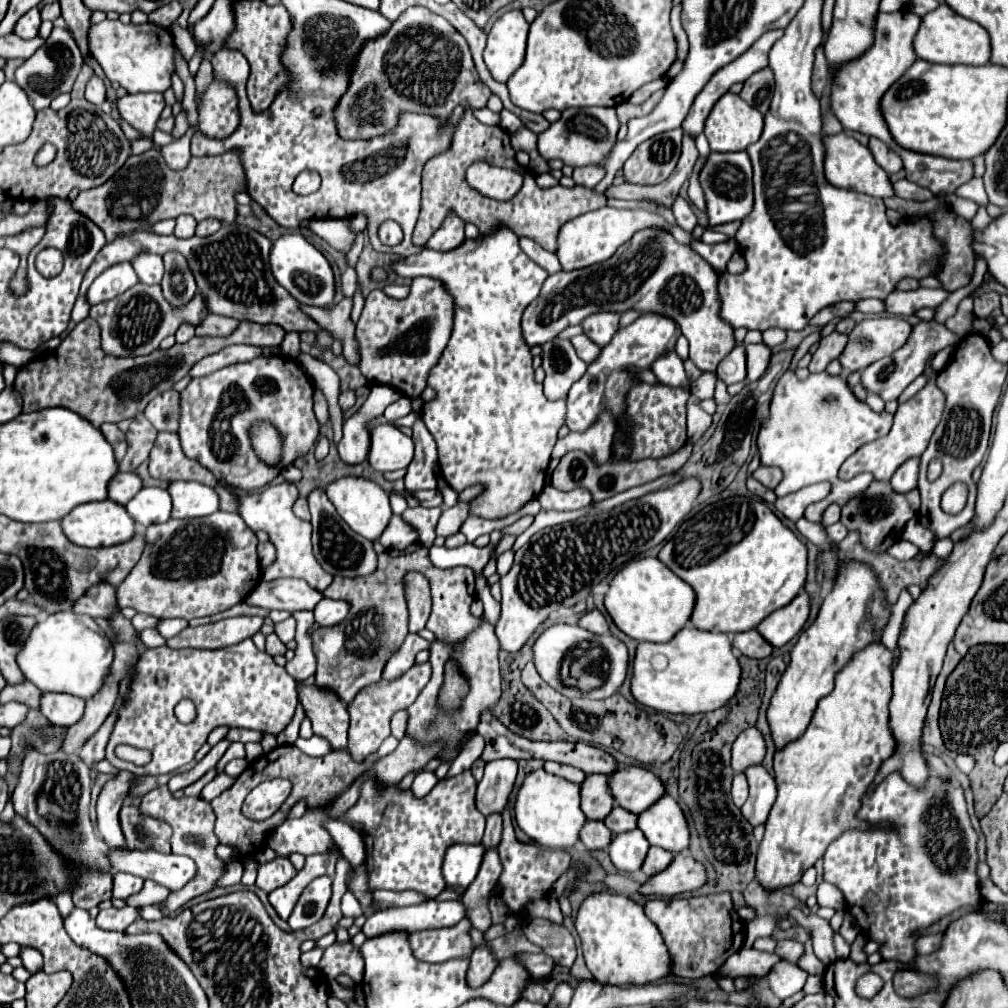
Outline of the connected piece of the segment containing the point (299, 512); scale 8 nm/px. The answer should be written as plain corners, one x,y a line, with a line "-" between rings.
300,496
298,499
299,500
296,500
293,506
294,514
298,518
301,518
302,520
310,521
311,516
310,516
308,505
307,505
306,497

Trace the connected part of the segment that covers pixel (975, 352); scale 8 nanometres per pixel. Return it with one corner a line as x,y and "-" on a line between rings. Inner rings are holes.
969,334
963,342
959,342
953,360
937,376
937,386
945,392
947,404
943,418
935,428
933,438
919,462
919,492
921,492
919,522
935,534
935,540
949,538
953,530
963,527
974,516
977,487
971,478
971,472
977,464
981,464
987,452
991,418
993,418
993,410
997,408
1005,380
1007,380
1007,364
1001,364
991,356
991,346
981,334
-
933,458
939,458
943,462
943,474
935,482
927,482
925,472
929,460
-
955,482
965,482
969,486
969,500
967,506
953,516
943,512
939,504
943,492

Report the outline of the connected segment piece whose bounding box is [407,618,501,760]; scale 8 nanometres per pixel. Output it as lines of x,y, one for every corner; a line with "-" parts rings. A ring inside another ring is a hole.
483,618
481,628
477,628
477,632
471,632
471,636
467,636
467,640
455,648
435,640
431,646
431,656
429,656
429,664
433,668
431,680
427,682
427,686
421,690
421,694
417,696
417,700
407,708
409,710
409,724
407,724
407,734
421,740
421,742
431,742
431,740
445,740
447,746
443,752
439,752
439,756
443,756
443,760
455,760
457,752
455,746
459,744
459,740
471,732
475,732
479,718
483,712
493,710
495,704
501,698
501,674
499,674
499,640
491,628
491,624
-
449,658
455,658
459,662
459,668
467,672
469,682
471,682
471,692
469,698
465,700
461,712
455,714
445,714
441,710
437,710
437,692
443,684
443,666

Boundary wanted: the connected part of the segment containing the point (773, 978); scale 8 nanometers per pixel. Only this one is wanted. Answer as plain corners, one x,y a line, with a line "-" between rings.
777,962
771,972
767,974
769,988
777,998
789,998
793,992
799,992
807,980
807,972
801,970
797,964
789,962

